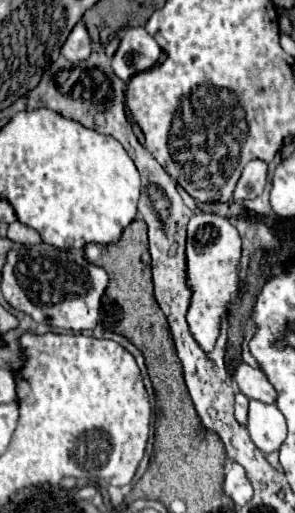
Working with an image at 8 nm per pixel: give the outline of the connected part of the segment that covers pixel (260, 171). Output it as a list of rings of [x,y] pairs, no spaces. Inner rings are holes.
[[[252,160],[246,164],[236,190],[234,190],[234,200],[244,200],[244,198],[256,198],[262,194],[268,178],[268,164],[264,160]]]

